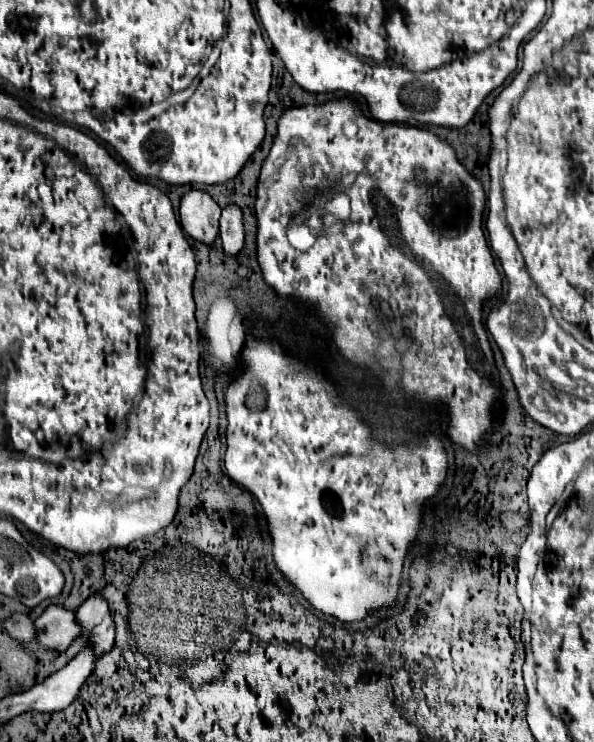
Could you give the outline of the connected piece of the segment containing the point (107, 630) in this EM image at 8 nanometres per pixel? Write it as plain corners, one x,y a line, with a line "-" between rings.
92,594
76,612
78,622
84,626
84,634
90,634
96,656
106,654
114,648
116,624
110,614
108,600
102,594

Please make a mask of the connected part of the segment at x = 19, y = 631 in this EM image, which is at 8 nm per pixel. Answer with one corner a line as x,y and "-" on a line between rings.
14,614
4,622
4,628
8,630
8,634
20,642
32,642
38,638
36,634
36,626
34,622
26,616
26,614

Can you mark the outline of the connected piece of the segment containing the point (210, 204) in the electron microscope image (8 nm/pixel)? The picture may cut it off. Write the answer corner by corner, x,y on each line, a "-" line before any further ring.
190,190
180,202
180,224
196,240
212,244
218,236
220,206
202,190

